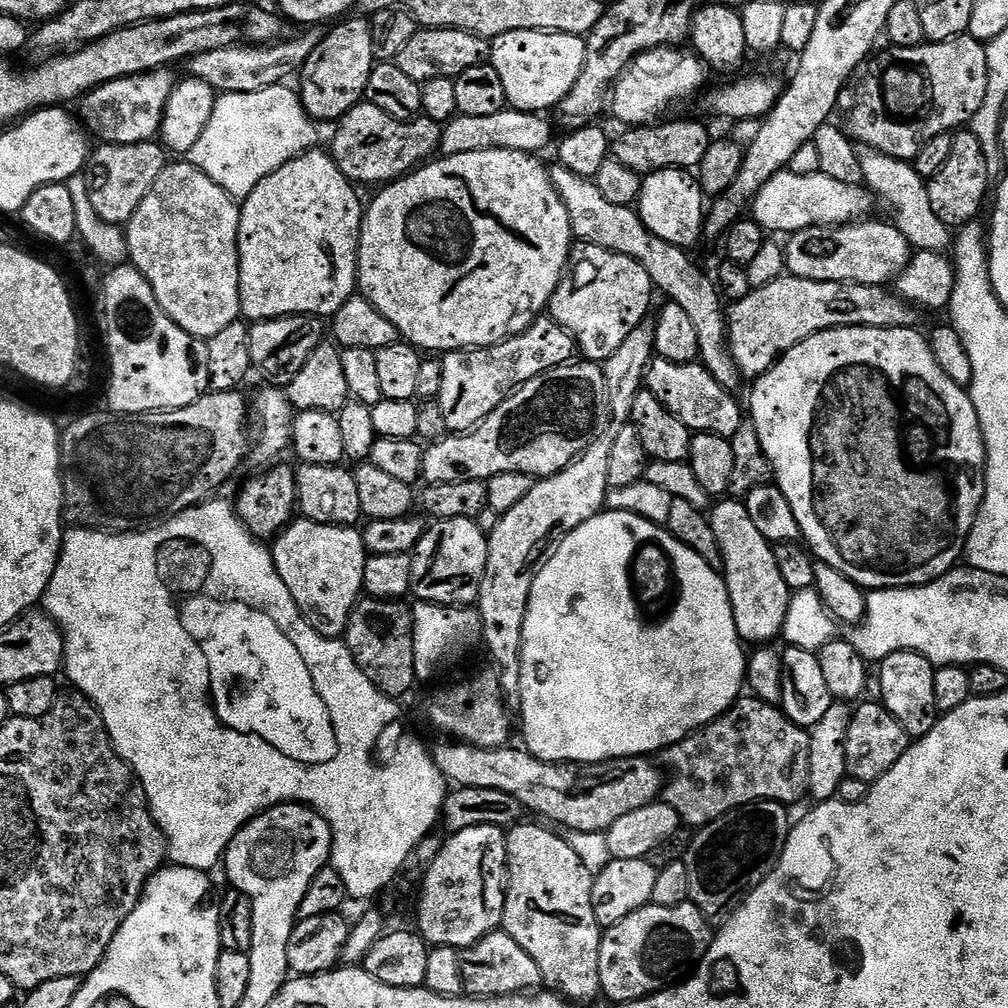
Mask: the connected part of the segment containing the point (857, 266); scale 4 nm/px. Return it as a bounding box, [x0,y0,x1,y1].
[783,219,914,285]

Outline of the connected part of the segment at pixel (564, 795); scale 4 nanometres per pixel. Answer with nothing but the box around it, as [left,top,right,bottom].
[431,742,666,833]

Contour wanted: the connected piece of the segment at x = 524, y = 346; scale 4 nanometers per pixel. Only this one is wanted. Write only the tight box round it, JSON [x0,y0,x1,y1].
[434,318,577,433]

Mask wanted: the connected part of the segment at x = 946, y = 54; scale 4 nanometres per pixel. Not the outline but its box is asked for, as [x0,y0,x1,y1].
[896,34,988,133]

